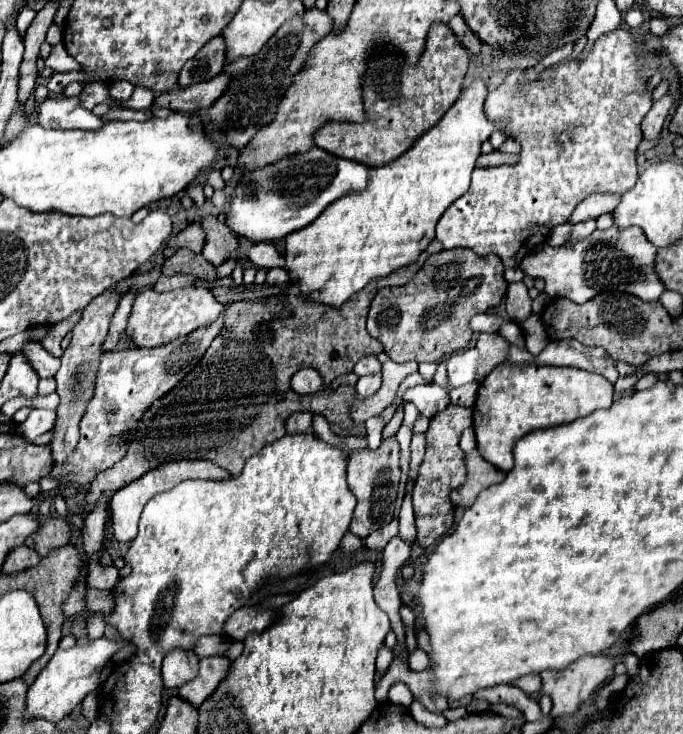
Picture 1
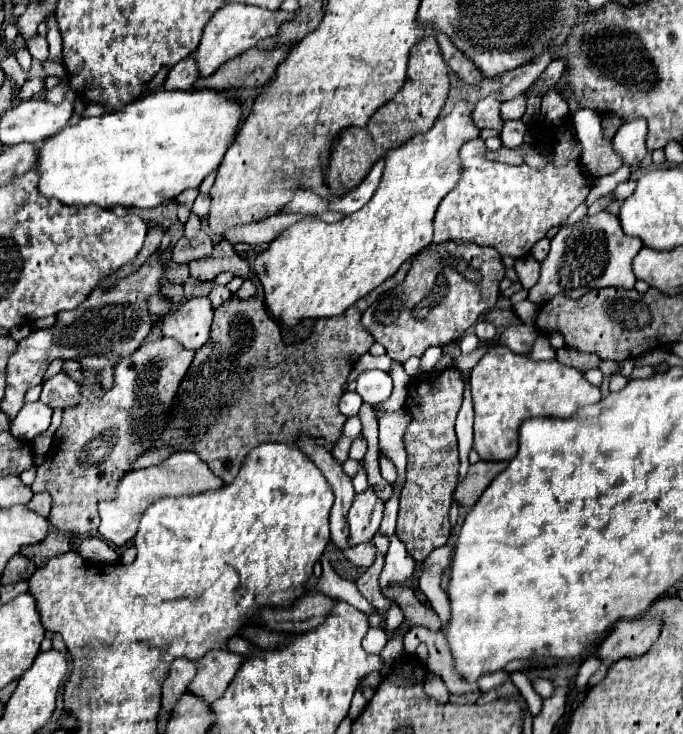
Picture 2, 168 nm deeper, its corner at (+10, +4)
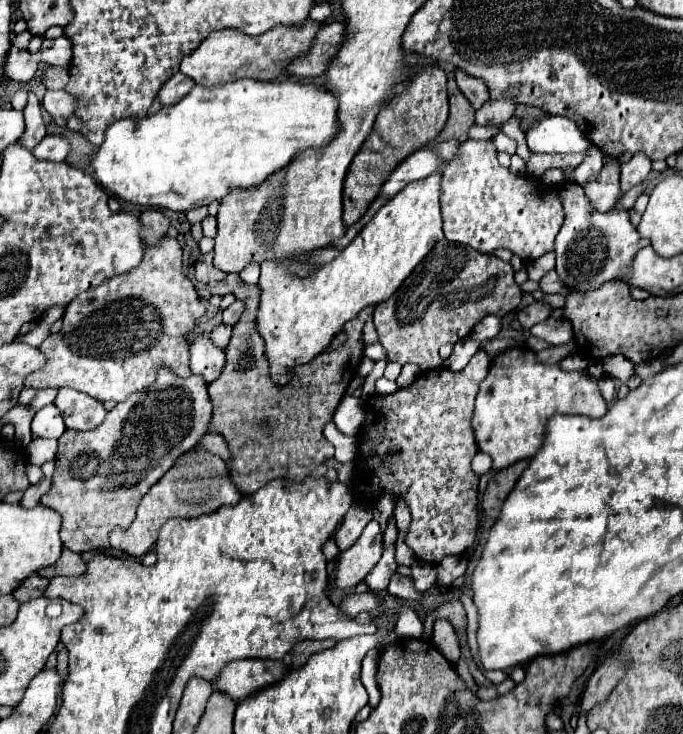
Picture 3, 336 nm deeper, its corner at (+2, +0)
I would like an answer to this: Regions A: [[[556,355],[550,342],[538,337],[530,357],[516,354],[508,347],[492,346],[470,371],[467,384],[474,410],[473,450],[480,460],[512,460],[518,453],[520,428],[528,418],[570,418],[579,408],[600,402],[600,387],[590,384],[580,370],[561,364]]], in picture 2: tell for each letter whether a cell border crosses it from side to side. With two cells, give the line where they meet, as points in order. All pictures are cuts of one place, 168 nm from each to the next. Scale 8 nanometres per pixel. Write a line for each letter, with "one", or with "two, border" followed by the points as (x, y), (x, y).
A: two, border (528, 357), (536, 360), (555, 359)

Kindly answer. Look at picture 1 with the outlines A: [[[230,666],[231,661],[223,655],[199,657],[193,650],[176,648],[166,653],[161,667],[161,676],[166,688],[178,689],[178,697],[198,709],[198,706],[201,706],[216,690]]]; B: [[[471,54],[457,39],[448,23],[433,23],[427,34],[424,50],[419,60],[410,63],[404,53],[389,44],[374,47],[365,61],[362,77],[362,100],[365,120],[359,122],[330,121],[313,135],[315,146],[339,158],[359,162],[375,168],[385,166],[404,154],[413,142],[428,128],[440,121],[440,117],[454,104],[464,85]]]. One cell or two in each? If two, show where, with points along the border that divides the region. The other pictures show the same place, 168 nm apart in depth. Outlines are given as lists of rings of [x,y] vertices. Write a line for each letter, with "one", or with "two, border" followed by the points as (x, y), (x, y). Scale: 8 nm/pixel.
A: two, border (199, 657), (195, 675), (179, 689)
B: one

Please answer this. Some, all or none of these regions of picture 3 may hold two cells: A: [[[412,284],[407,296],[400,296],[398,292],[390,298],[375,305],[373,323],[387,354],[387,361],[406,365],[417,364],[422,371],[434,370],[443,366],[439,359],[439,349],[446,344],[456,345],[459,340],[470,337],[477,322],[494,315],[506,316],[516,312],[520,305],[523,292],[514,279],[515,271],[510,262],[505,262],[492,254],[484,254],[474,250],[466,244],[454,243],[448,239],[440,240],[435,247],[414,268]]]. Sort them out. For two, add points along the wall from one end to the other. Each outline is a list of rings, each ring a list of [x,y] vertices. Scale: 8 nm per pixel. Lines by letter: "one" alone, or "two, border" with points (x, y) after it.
A: one

